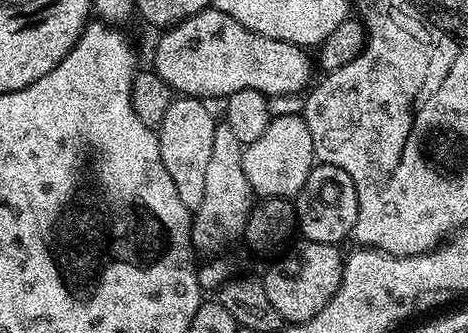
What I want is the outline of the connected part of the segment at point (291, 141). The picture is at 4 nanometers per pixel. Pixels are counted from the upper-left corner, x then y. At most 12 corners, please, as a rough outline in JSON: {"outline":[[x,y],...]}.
{"outline":[[298,112],[243,146],[252,194],[298,197],[316,164]]}

